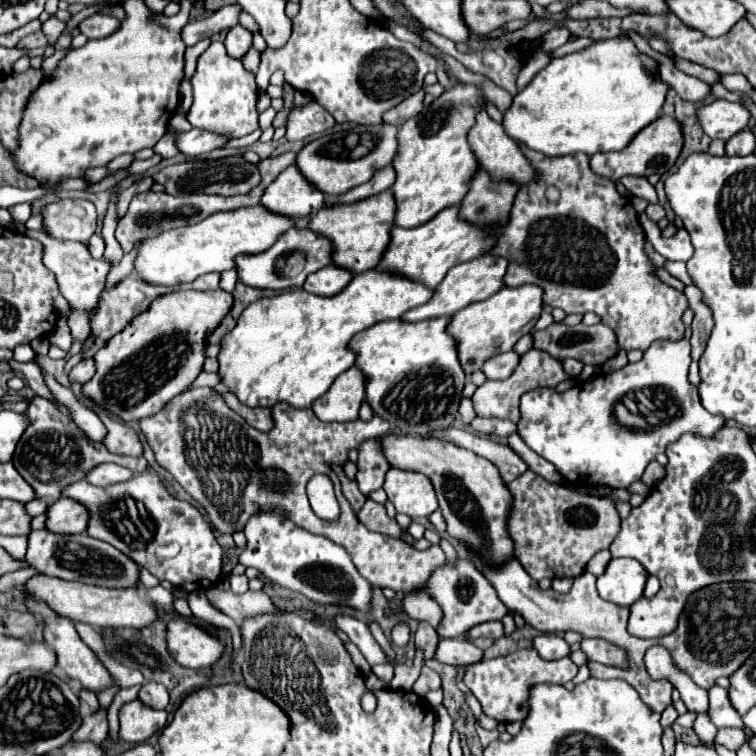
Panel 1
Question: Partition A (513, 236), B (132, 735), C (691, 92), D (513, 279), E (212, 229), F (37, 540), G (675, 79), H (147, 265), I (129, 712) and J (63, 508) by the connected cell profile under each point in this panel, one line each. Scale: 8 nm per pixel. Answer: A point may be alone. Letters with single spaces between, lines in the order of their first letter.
A D
B I
C G
E H
F
J

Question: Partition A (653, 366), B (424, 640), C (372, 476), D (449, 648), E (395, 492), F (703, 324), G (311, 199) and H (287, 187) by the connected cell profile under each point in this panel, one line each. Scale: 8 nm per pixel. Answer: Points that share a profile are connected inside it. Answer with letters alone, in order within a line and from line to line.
A
B
C
D
E
F
G H

